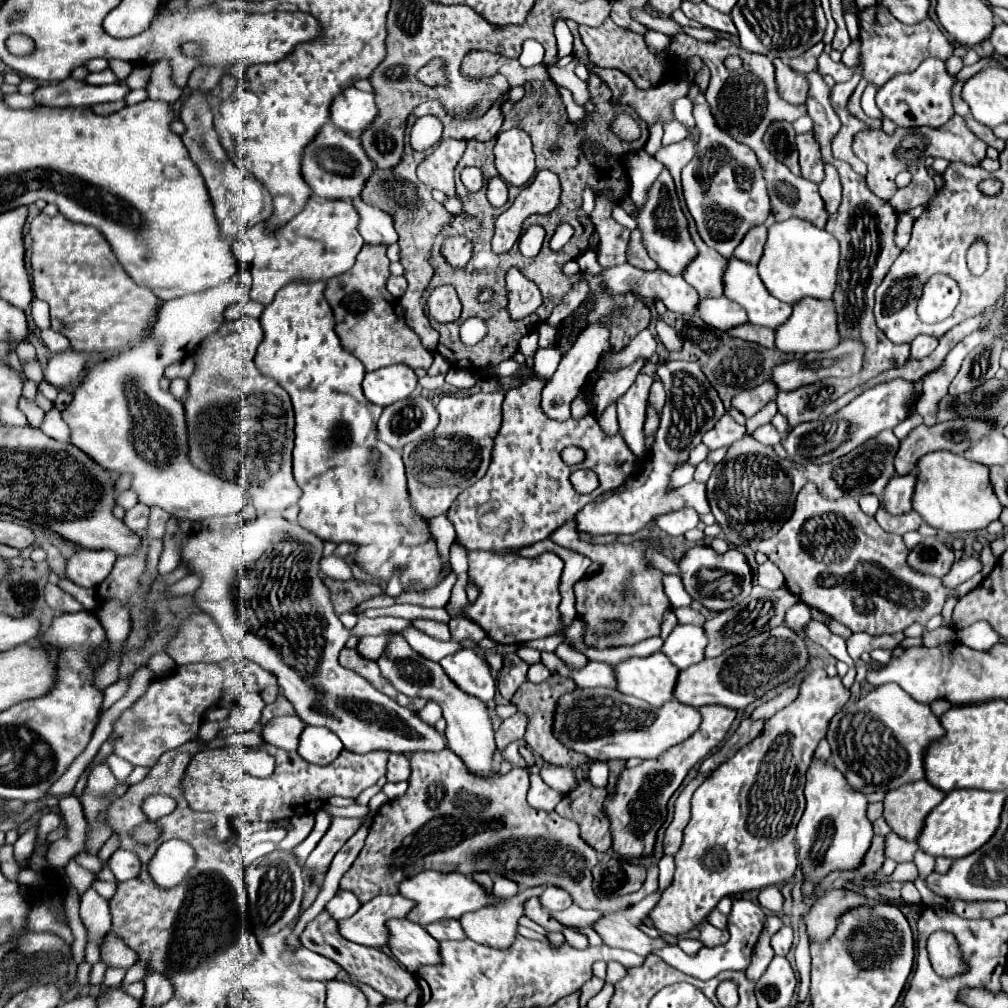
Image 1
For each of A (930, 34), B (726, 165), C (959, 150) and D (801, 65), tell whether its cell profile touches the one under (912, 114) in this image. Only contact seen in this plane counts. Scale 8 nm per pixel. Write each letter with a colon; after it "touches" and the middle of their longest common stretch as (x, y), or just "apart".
A: touches (912, 70)
B: apart
C: touches (926, 125)
D: apart

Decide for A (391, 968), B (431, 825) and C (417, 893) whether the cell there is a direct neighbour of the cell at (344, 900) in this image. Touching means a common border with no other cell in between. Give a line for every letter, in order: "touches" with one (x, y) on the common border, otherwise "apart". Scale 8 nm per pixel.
A: touches (330, 915)
B: touches (352, 892)
C: apart

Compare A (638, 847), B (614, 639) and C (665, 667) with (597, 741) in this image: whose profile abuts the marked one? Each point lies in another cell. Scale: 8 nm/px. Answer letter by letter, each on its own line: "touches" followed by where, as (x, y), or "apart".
A: touches (680, 741)
B: apart
C: touches (641, 698)

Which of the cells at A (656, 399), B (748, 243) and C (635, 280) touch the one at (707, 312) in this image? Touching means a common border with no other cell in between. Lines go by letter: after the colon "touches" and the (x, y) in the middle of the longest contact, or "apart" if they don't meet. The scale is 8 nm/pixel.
A: apart
B: apart
C: touches (696, 306)

